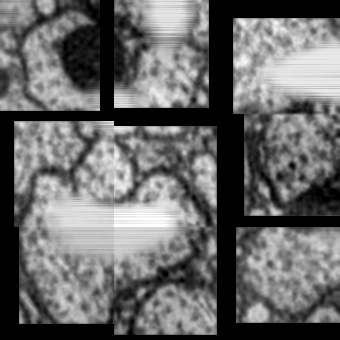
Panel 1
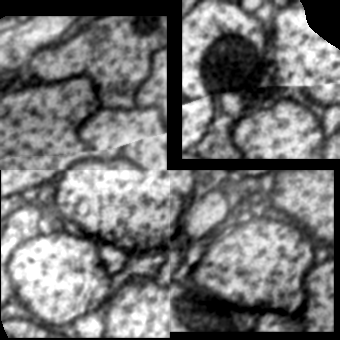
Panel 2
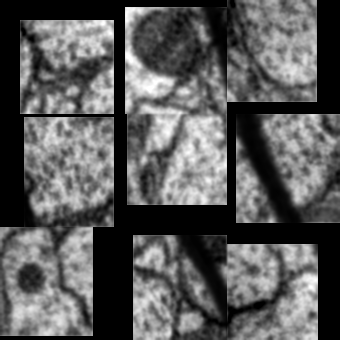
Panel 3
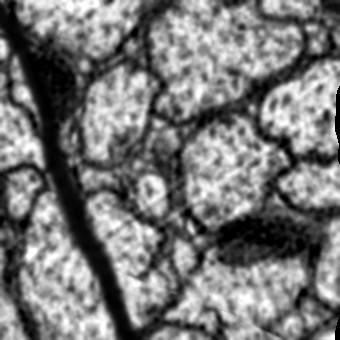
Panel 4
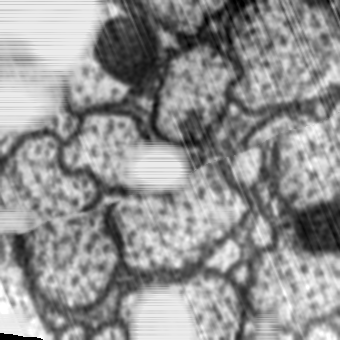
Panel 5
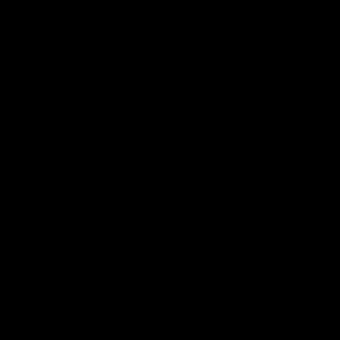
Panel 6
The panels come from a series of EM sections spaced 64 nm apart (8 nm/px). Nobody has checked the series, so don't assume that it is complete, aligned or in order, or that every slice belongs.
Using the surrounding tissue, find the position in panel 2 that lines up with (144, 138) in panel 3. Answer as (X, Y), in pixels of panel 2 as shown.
(46, 52)

